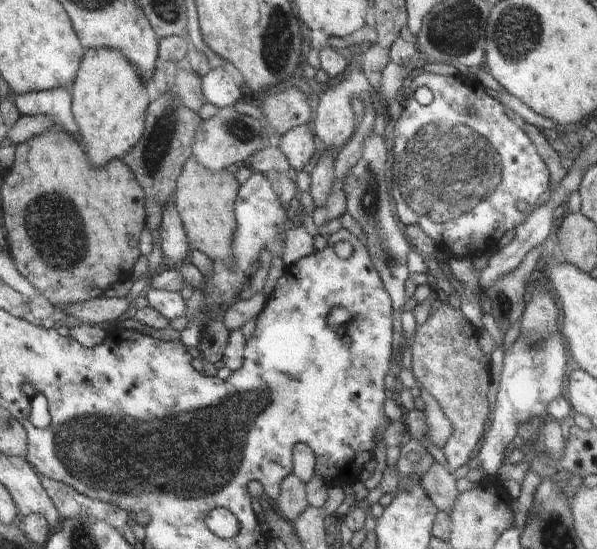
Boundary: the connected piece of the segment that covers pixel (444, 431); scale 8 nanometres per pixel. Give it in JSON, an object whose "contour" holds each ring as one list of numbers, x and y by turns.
{"contour":[[418,385,419,396,425,404,424,414,428,421,428,434,432,444,442,448,453,434,453,424,449,421,436,399,421,385]]}

